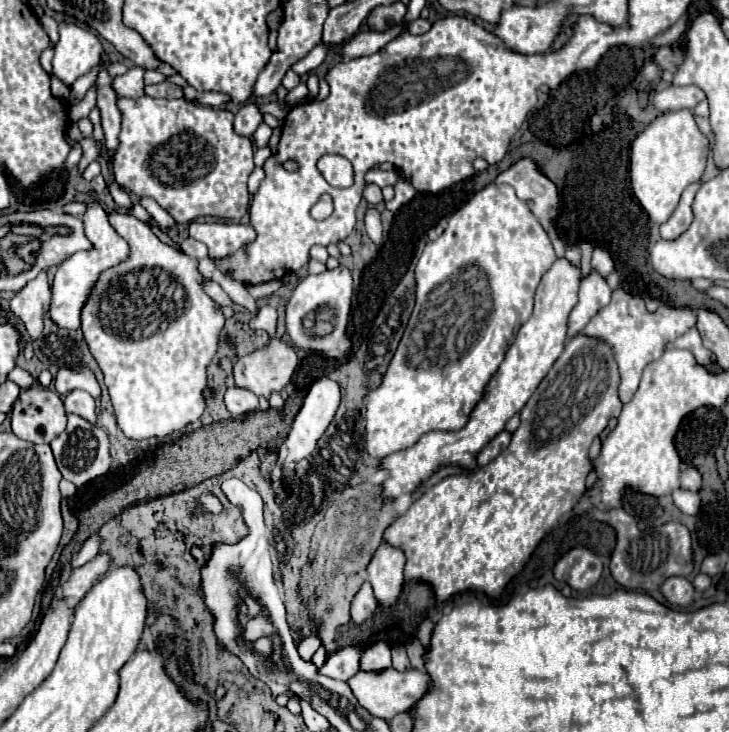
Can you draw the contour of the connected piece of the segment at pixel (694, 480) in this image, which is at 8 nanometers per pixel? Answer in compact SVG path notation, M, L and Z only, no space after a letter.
M690 466L686 472L680 474L680 486L684 490L690 490L690 492L700 492L700 486L702 486L702 474Z

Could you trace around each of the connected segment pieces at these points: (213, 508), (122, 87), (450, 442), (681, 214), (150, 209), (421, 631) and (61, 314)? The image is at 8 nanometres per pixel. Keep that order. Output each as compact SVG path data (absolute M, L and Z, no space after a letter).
M212 494L200 496L196 512L212 512L212 514L216 514L216 512L220 512L220 510L222 510L222 506L220 506L220 500L218 500L216 496L212 496Z
M134 66L124 76L116 76L114 88L118 96L130 96L130 98L142 96L144 94L142 92L144 90L144 68Z
M558 258L550 266L550 270L542 276L538 284L532 318L520 328L514 344L510 346L504 362L498 368L498 374L488 384L486 394L474 408L468 424L456 432L424 434L412 448L386 456L382 460L382 466L388 468L392 476L384 482L384 496L396 498L400 494L412 494L420 482L424 482L434 470L440 468L440 464L460 464L470 470L476 466L474 456L480 452L480 448L484 448L496 434L500 434L504 424L524 408L528 398L534 394L538 384L556 362L556 358L562 354L568 332L568 316L576 306L580 280L580 268L566 258Z
M702 182L690 184L690 186L682 192L680 204L678 204L678 206L676 206L676 210L672 212L672 216L670 216L664 224L660 224L660 234L662 234L662 238L672 240L672 238L680 236L680 234L688 228L688 224L692 222L692 210L690 210L690 204L692 204L694 194L698 192L700 184L702 184Z
M140 198L138 202L146 208L146 212L152 216L152 220L154 220L156 224L160 224L160 228L162 228L162 230L168 230L168 228L172 228L172 226L174 226L172 216L170 216L168 212L164 212L164 208L160 208L152 198Z
M424 618L424 620L418 624L418 628L414 630L414 636L416 636L422 644L426 644L426 648L428 648L428 640L430 640L432 626L434 626L434 622L432 622L430 618Z
M86 200L86 214L82 216L82 222L84 222L84 234L86 238L92 242L92 248L88 250L82 250L82 252L76 252L72 254L70 258L66 258L58 270L56 270L56 276L52 280L52 302L50 302L50 308L48 308L48 318L60 326L60 328L80 328L80 308L82 304L86 302L98 274L104 270L104 268L110 268L110 266L116 266L118 262L126 260L128 258L128 242L124 238L120 238L116 234L116 230L108 224L108 214L104 212L102 204L98 200Z

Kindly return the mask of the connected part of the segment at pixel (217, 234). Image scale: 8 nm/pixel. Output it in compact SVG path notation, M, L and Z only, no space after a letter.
M192 222L190 238L208 246L208 252L214 260L222 260L232 256L236 250L252 244L256 240L256 232L250 224L234 224L234 222Z

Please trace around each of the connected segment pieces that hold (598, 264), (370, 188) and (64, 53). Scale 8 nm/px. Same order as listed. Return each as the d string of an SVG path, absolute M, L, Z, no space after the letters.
M596 244L594 252L592 252L592 268L596 268L602 276L608 276L614 270L614 262L608 256L600 256L600 246Z
M368 184L368 186L364 186L364 198L370 202L370 204L380 204L382 202L382 192L380 192L380 188L376 186L376 184Z
M60 24L60 40L54 50L54 76L58 76L66 86L74 84L80 76L88 74L100 62L100 52L104 52L96 34L76 26Z

